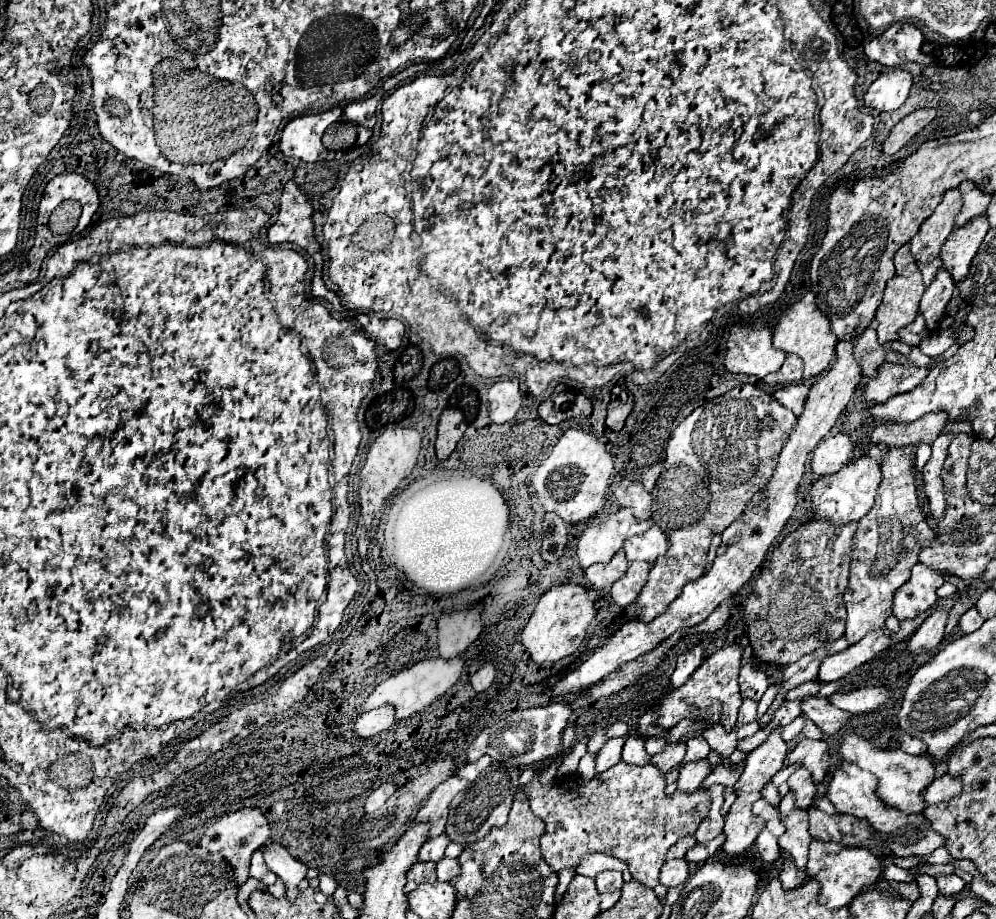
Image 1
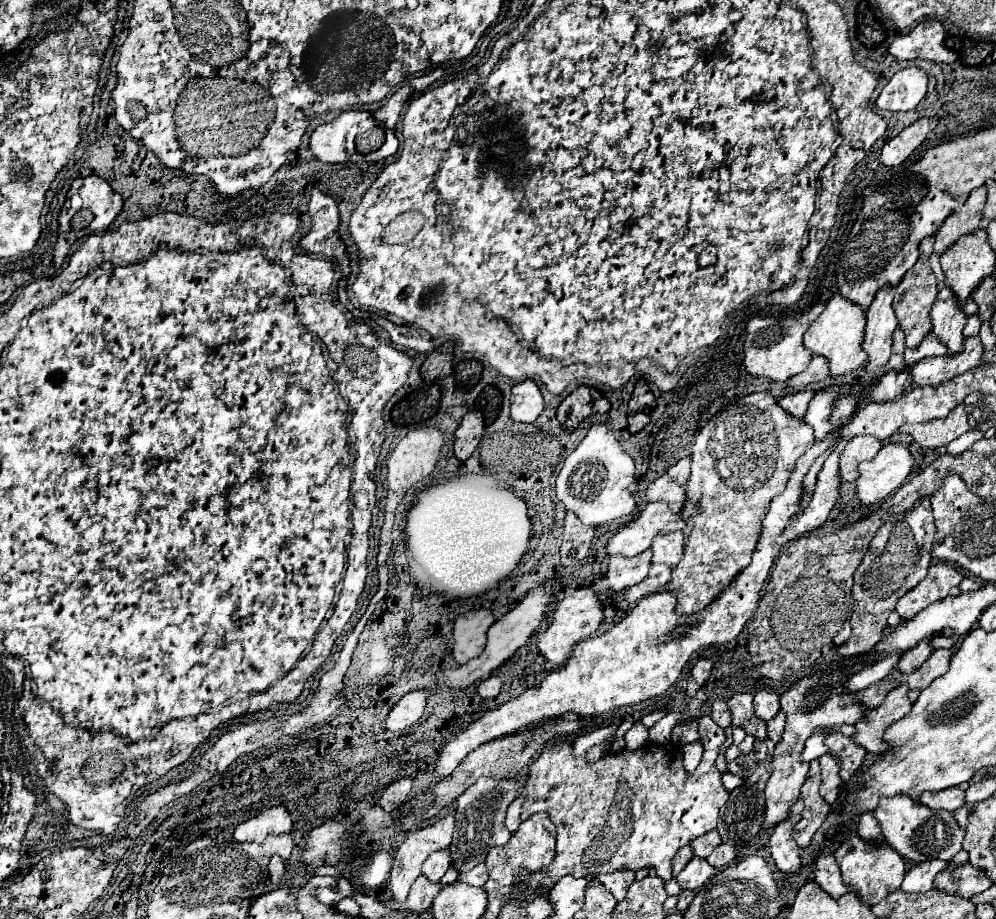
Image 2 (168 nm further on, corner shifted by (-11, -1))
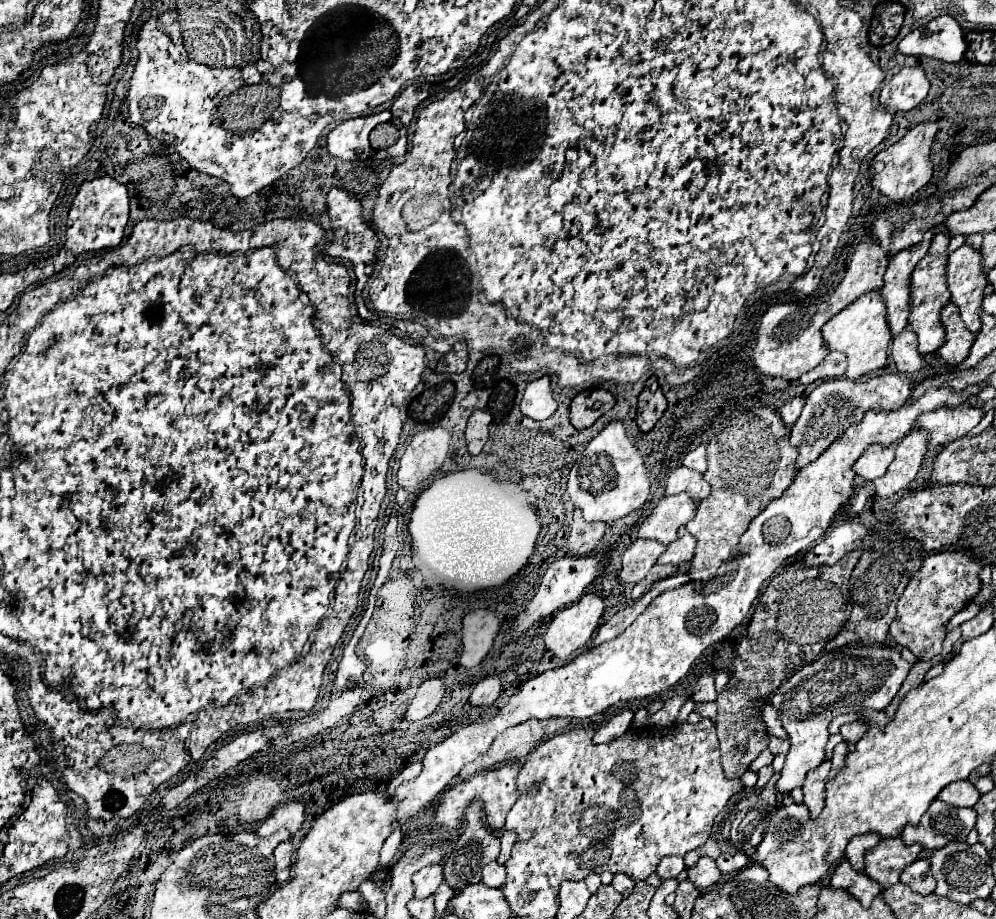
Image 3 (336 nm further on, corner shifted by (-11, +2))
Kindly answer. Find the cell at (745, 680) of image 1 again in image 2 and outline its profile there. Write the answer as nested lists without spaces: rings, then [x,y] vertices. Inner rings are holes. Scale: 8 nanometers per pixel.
[[[758,689],[754,695],[754,711],[760,719],[768,721],[772,719],[780,709],[780,697],[776,691],[766,691],[766,689]]]

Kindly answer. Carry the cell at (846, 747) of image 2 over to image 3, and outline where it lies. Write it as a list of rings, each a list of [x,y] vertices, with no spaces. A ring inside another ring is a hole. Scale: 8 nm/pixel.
[[[852,722],[852,724],[844,724],[842,728],[840,728],[840,732],[842,732],[842,736],[844,736],[844,740],[850,744],[850,746],[854,746],[864,734],[866,734],[866,730],[868,730],[868,726],[862,722]]]

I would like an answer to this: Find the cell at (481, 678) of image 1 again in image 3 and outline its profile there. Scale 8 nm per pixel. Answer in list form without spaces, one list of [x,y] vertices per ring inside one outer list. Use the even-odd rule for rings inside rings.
[[[488,676],[474,686],[470,694],[470,704],[472,706],[492,706],[498,696],[500,696],[500,680],[496,676]]]

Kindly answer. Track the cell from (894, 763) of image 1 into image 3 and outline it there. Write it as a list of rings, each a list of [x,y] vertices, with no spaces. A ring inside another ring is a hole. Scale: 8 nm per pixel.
[[[960,780],[960,782],[952,782],[952,786],[946,786],[940,792],[940,800],[954,804],[954,806],[974,806],[980,798],[980,792],[972,786],[970,780]]]

